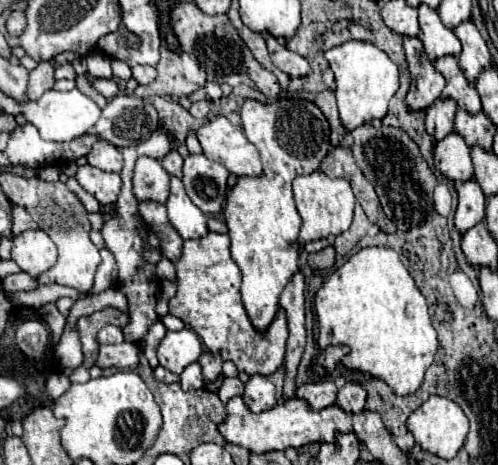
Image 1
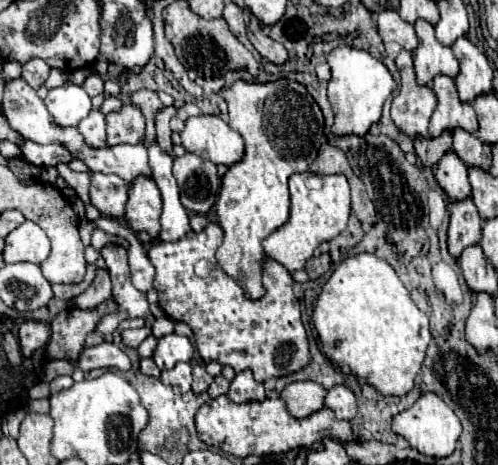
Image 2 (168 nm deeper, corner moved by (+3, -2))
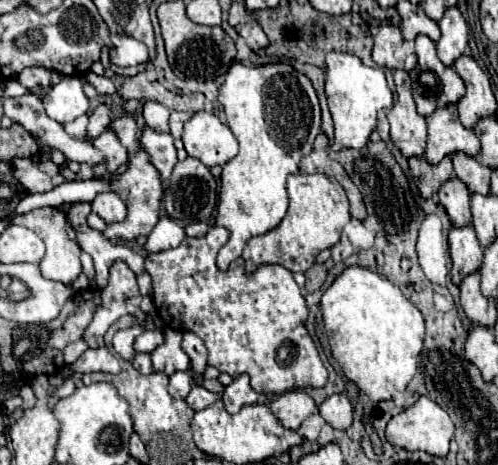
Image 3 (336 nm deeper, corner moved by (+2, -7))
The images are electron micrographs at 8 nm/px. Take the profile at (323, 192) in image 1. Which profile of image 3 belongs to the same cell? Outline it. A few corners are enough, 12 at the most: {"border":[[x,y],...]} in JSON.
{"border":[[287,178],[289,210],[243,250],[247,272],[309,270],[351,220],[341,184]]}

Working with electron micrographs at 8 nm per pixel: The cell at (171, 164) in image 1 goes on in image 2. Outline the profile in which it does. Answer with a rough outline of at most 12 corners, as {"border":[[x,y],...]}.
{"border":[[162,107],[156,113],[156,141],[172,153],[170,119],[176,107]]}

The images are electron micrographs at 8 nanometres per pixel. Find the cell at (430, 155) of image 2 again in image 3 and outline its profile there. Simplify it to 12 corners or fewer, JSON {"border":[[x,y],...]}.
{"border":[[451,156],[439,164],[409,158],[411,174],[423,198],[453,178]]}

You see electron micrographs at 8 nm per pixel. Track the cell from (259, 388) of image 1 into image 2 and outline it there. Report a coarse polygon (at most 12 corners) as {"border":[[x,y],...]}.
{"border":[[252,371],[238,373],[226,393],[234,403],[266,399]]}

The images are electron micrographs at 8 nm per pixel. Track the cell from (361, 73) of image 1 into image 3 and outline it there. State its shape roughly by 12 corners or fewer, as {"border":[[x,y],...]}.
{"border":[[329,52],[333,150],[363,148],[393,104],[381,66]]}

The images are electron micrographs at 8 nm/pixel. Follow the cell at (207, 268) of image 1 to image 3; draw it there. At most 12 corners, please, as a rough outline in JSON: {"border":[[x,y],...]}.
{"border":[[229,232],[149,254],[165,326],[283,394],[325,386],[293,274],[215,266]]}

